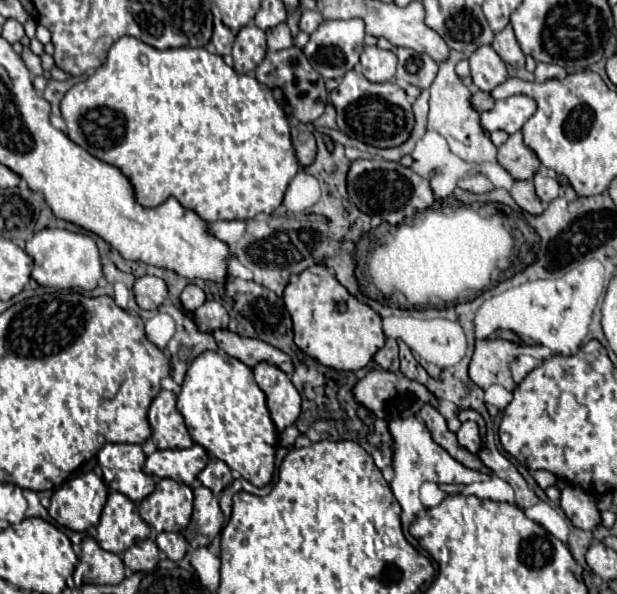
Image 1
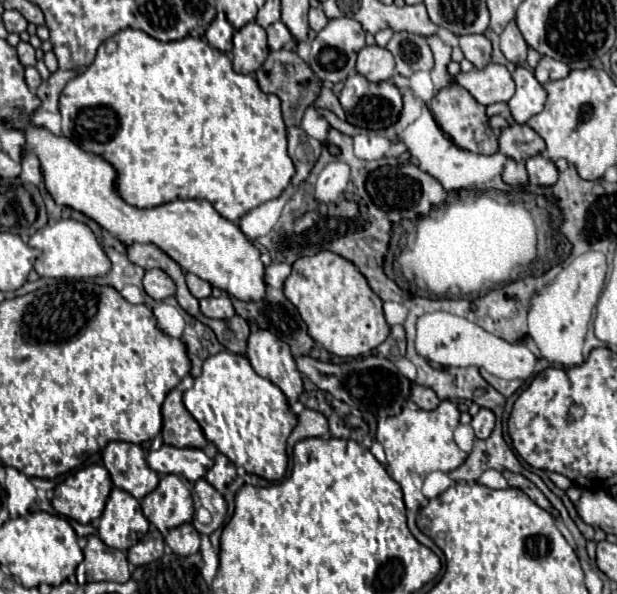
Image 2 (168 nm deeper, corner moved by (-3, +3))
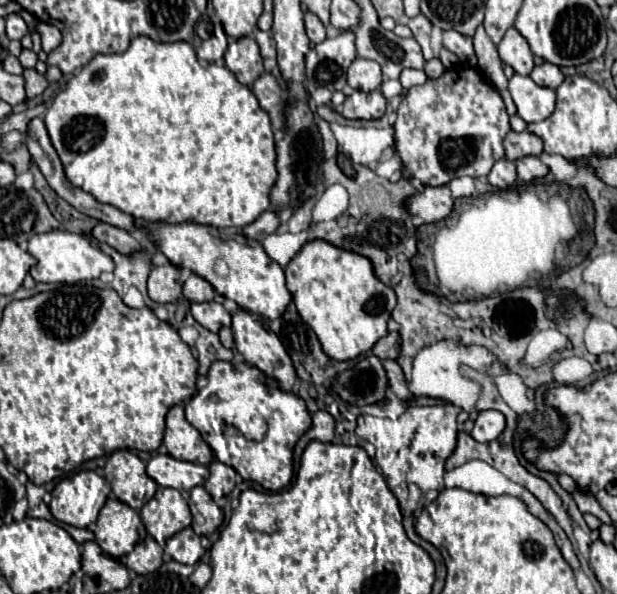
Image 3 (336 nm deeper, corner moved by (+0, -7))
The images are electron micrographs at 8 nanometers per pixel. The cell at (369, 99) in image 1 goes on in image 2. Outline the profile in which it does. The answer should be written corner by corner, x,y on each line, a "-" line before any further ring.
354,72
352,76
346,78
344,88
338,98
346,112
348,122
358,128
366,128
366,130
386,130
398,122
398,116
402,112
402,94
392,82
386,80
386,82
374,84
358,72

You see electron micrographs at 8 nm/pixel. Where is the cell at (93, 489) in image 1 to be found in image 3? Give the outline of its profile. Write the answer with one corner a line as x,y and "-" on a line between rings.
81,470
63,478
51,492
51,514
71,526
87,528
99,516
111,488
93,470

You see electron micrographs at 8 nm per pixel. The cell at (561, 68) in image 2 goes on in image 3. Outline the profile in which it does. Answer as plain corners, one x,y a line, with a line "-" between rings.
543,62
541,66
535,66
533,72
531,72
531,78
535,80
535,84
539,86
547,86
547,88
557,88
561,82
563,82
563,74
559,70
559,66
555,64
549,64
549,62

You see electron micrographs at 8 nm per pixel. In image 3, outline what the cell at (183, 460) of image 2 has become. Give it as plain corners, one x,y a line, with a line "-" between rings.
157,454
147,462
147,474
159,484
167,488
175,488
179,492
189,492
195,486
201,486
207,480
207,466
177,460
169,454

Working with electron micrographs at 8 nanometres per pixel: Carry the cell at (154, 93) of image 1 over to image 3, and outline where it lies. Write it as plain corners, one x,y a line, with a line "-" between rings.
139,36
131,42
131,46
123,54
99,54
95,56
87,66
83,66
79,72
75,72
55,94
51,100
47,114
45,114
45,126
51,138
53,148
57,150
67,180
81,188
83,192
89,192
97,202
111,204
125,214
135,216
137,220
145,222
167,222
167,224
207,224
213,228
243,228
251,224
261,212
265,212
269,204
269,190
275,184
277,168
275,168
275,142
273,142
273,130
267,118
267,112
261,110
257,104
257,98
253,92
239,84
237,78
225,68
217,64
201,66
197,62
195,50
189,42
155,42
147,36

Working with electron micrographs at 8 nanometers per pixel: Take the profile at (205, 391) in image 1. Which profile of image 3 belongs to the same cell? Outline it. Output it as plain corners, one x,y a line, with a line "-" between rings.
241,360
213,362
207,380
207,386
185,404
185,416
211,446
215,458
267,491
288,487
293,478
293,448
311,428
305,400
281,390
277,380

